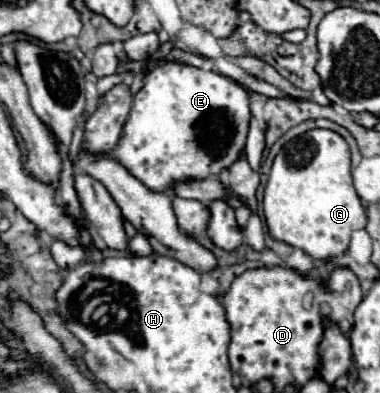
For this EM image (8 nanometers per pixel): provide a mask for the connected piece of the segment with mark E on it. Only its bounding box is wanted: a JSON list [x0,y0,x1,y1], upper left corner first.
[116,60,250,192]

